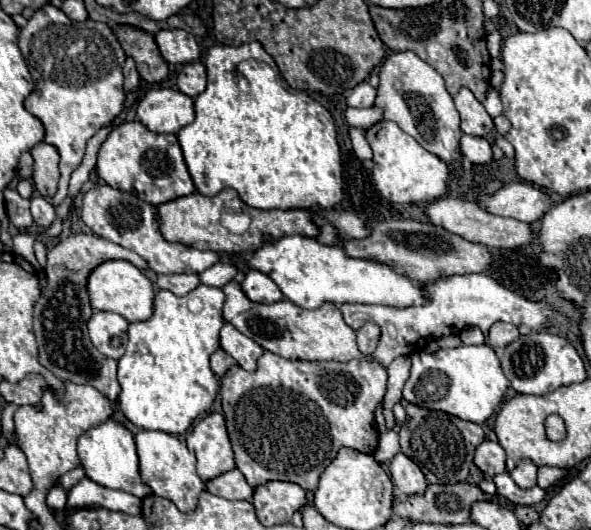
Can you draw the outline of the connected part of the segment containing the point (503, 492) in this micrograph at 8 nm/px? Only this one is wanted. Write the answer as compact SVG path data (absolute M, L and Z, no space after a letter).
M500 473L494 477L494 483L498 487L498 495L508 499L514 505L536 505L546 497L546 491L542 487L532 487L532 489L520 489L508 473Z

